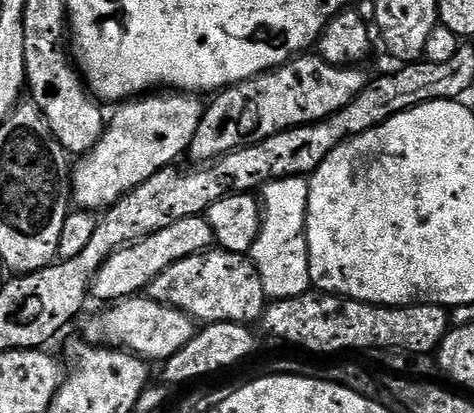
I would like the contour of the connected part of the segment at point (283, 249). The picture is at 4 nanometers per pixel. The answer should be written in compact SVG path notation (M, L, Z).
M276 178L260 191L262 227L248 257L260 272L260 284L264 284L267 299L298 298L311 293L306 239L309 191L310 184L306 178Z

